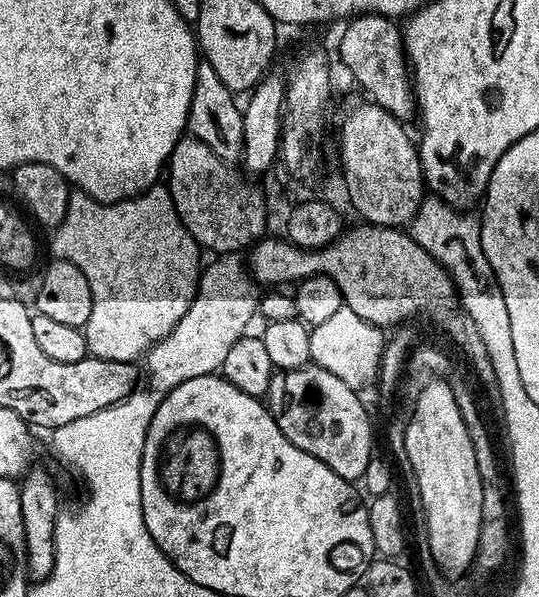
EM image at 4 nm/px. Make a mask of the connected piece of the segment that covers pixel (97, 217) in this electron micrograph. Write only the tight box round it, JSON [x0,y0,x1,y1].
[52,185,203,363]

